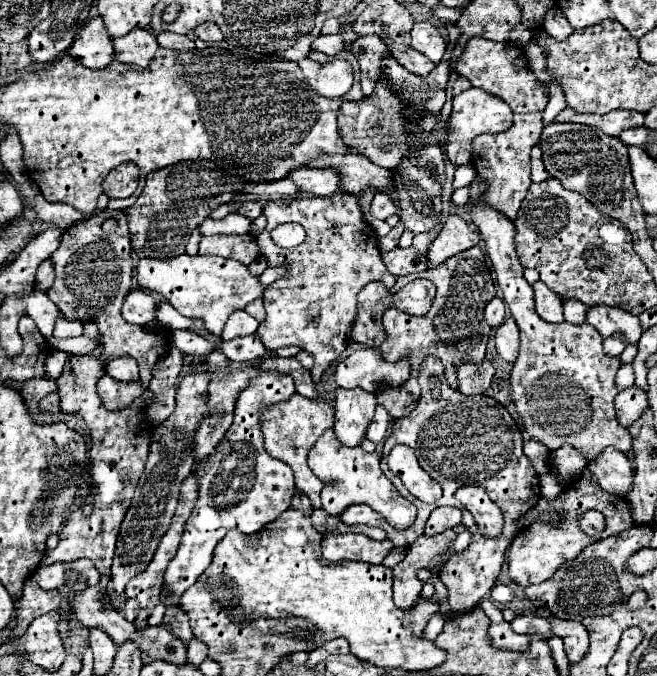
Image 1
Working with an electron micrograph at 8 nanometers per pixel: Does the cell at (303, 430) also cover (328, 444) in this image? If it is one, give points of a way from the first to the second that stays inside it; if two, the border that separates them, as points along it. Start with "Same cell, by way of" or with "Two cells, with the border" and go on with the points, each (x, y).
Two cells, with the border (320, 508), (323, 482), (310, 470), (307, 457), (314, 444), (318, 441), (318, 438), (321, 438), (326, 433), (326, 430), (333, 429)

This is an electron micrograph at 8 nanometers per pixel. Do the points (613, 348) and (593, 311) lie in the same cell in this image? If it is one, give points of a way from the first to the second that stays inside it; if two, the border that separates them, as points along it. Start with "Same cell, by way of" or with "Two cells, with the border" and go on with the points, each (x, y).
Two cells, with the border (603, 338), (607, 338), (608, 336), (614, 335), (616, 332), (623, 332), (624, 336), (627, 338), (627, 341), (629, 343)

